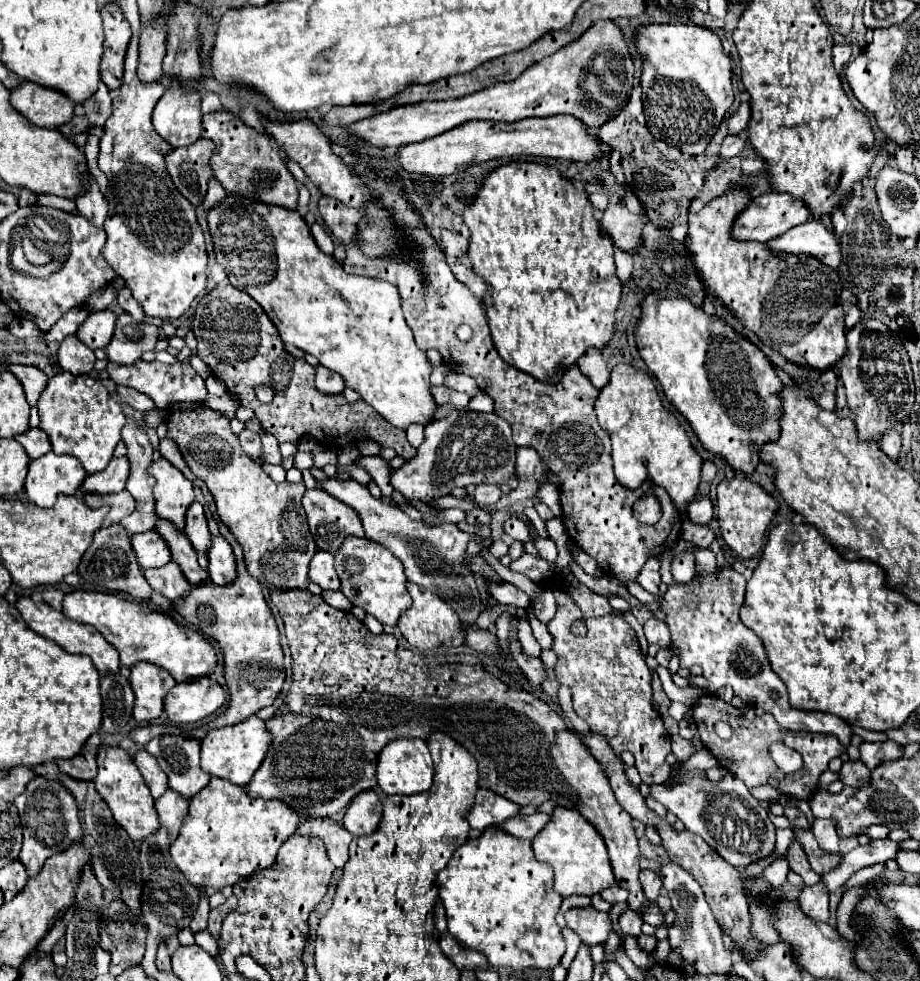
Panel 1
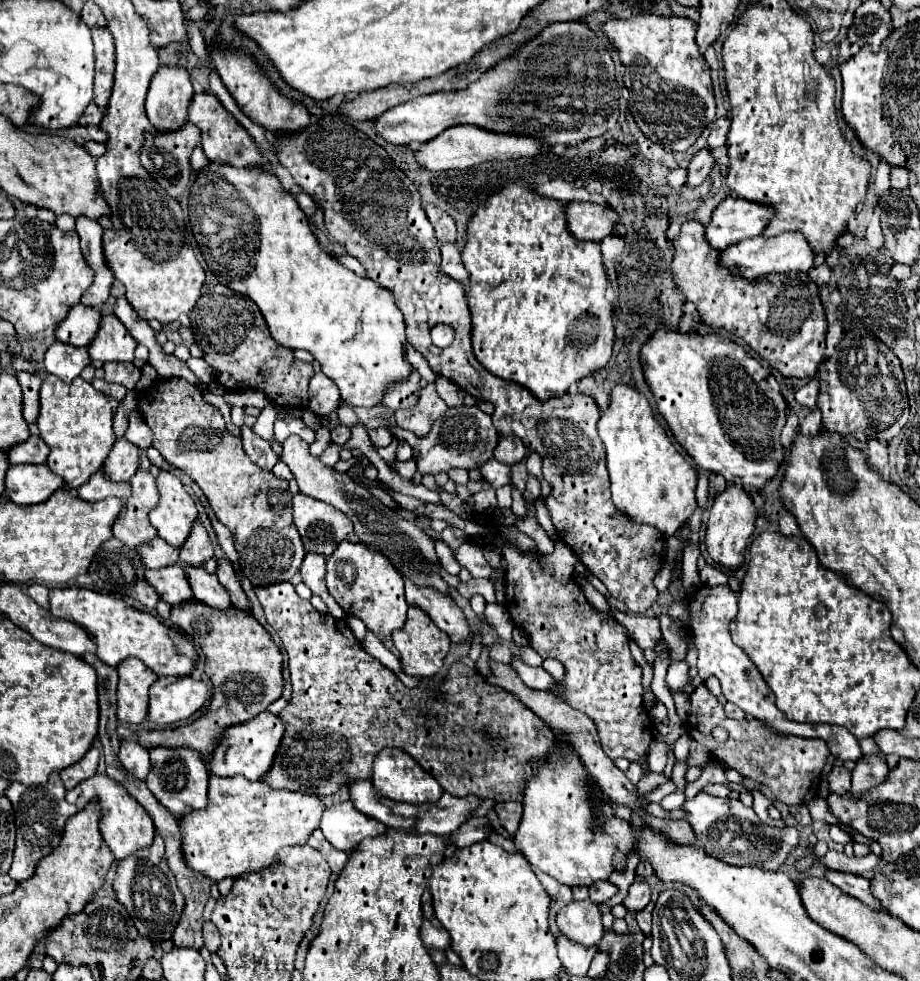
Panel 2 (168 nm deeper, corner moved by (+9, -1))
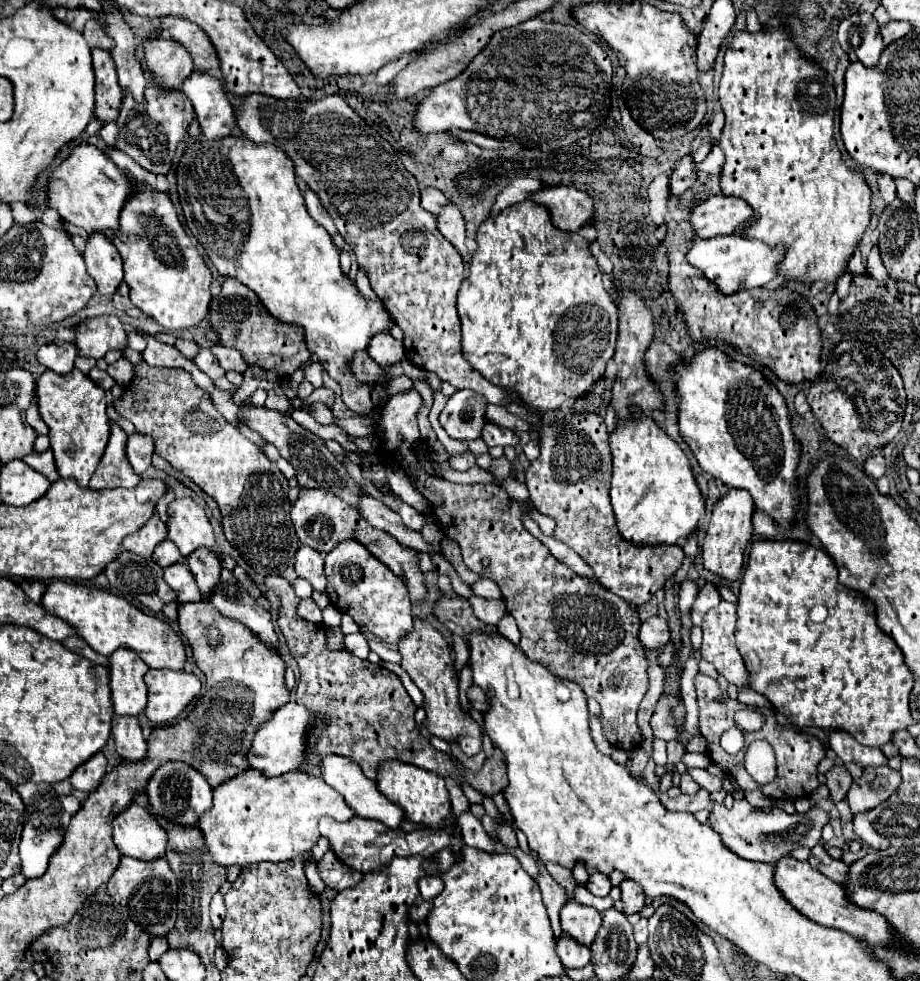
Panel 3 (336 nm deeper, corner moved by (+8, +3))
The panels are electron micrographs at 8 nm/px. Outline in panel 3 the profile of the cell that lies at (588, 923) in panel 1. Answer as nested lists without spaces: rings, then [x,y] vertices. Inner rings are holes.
[[[568,900],[560,910],[560,922],[564,934],[572,936],[576,942],[584,946],[590,946],[592,938],[596,936],[596,930],[600,928],[602,918],[596,908],[582,906],[574,900]]]

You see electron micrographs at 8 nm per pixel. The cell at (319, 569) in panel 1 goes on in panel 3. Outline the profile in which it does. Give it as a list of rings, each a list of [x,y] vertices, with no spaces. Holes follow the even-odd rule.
[[[300,546],[296,552],[294,570],[300,578],[308,580],[314,590],[324,592],[324,588],[326,588],[324,564],[324,556],[318,550],[310,550],[308,546]]]

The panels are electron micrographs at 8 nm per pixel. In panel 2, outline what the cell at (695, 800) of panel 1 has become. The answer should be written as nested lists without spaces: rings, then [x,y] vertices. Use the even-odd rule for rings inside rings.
[[[705,792],[687,798],[683,802],[687,822],[695,832],[697,844],[713,858],[719,858],[733,866],[759,866],[763,870],[777,870],[787,854],[799,844],[799,832],[795,828],[769,828],[763,824],[753,808],[741,804],[739,798],[715,798]]]

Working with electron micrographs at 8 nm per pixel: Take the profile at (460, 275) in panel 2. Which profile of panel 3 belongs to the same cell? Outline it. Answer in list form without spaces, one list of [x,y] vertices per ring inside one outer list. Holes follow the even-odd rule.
[[[448,204],[444,206],[444,210],[440,210],[438,218],[438,230],[442,232],[442,236],[464,256],[466,254],[466,226],[464,226],[464,218],[460,214],[460,210],[456,210],[456,206]]]

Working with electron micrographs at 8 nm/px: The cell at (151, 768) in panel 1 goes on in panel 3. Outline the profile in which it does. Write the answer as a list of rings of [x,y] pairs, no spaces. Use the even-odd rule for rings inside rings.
[[[116,716],[112,722],[112,736],[116,742],[116,752],[124,760],[142,760],[146,756],[146,740],[136,716]]]

